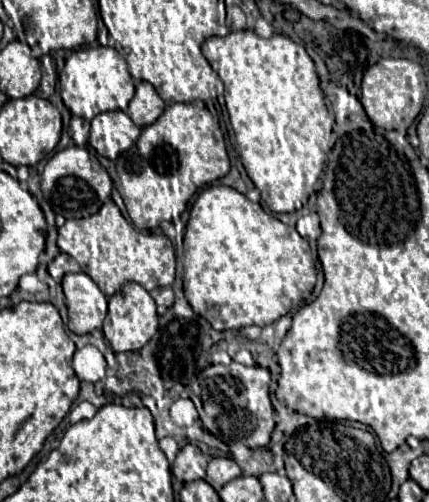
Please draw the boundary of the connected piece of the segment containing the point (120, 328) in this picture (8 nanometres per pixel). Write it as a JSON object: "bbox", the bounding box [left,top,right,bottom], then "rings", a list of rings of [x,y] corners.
{"bbox":[102,283,158,353],"rings":[[[126,283],[118,293],[108,299],[108,315],[104,319],[102,331],[116,353],[142,349],[158,331],[157,307],[150,293],[138,283]]]}

